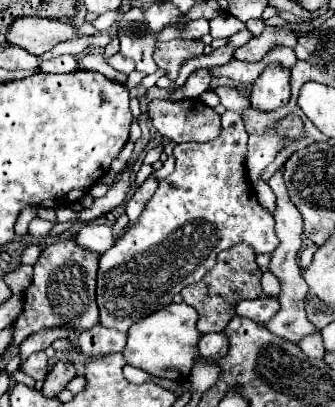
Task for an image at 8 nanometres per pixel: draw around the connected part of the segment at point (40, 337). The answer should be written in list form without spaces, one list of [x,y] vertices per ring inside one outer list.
[[[38,331],[36,335],[30,335],[22,345],[20,345],[20,361],[24,363],[32,353],[36,351],[44,351],[46,347],[50,347],[56,339],[68,337],[68,331]]]

